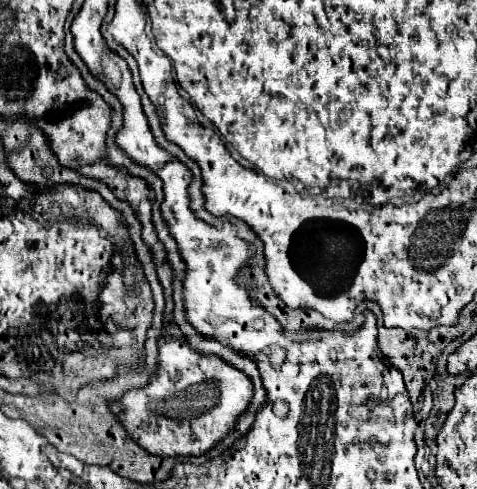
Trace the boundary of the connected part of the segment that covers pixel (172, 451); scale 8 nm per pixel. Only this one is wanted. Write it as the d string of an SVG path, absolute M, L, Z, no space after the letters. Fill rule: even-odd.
M173 300L165 302L165 326L171 328L171 340L157 340L159 356L157 370L149 378L147 386L129 390L121 398L111 402L111 414L117 416L131 440L155 456L201 456L209 452L219 440L223 440L231 430L241 412L251 400L251 382L243 372L237 372L233 366L223 362L217 356L201 356L189 348L183 340L179 326L173 322Z

